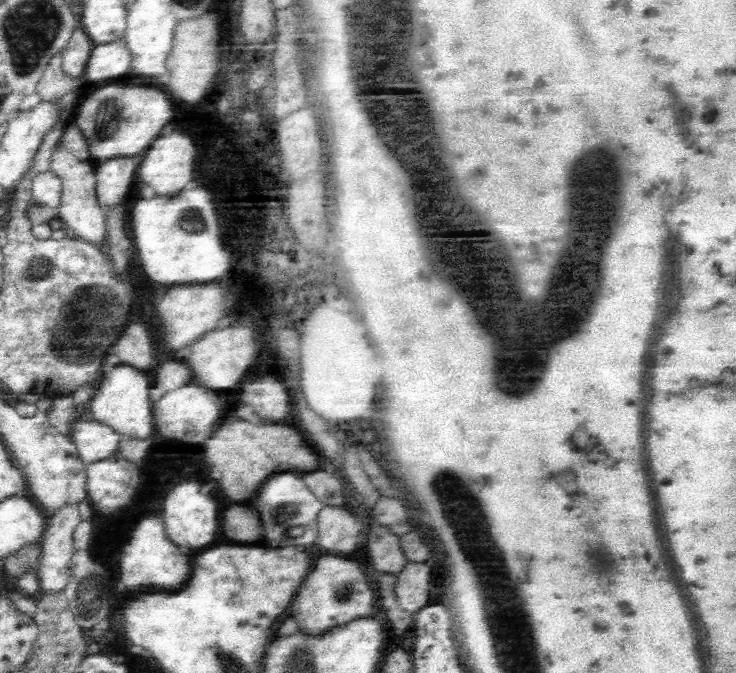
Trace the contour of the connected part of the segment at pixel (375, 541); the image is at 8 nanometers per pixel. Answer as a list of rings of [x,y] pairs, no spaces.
[[[372,523],[365,545],[366,554],[378,572],[397,575],[407,563],[399,545],[399,536],[386,526]]]

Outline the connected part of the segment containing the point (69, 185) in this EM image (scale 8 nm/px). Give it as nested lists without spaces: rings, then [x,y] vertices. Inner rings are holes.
[[[60,142],[52,153],[49,169],[61,180],[61,201],[56,218],[70,228],[80,239],[100,245],[105,238],[105,217],[95,195],[94,166],[89,161],[78,160]]]

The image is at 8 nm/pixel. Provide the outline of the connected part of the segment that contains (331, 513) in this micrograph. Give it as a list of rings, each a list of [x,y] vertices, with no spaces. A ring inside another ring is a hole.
[[[323,506],[317,514],[318,542],[322,550],[328,552],[352,552],[356,548],[356,538],[360,524],[344,506]]]

